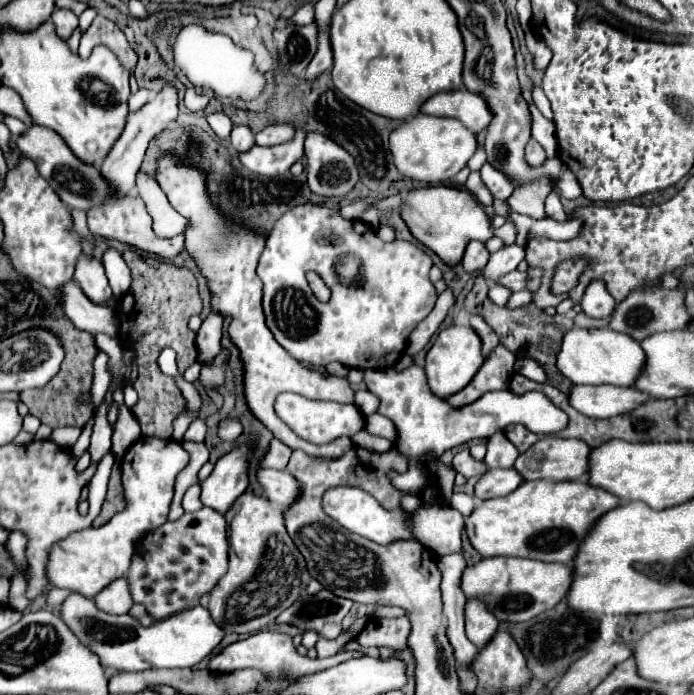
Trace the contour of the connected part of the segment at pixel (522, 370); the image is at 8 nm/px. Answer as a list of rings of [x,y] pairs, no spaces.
[[[526,357],[516,360],[514,371],[519,374],[524,374],[525,377],[535,382],[548,382],[547,375],[542,367],[536,361]]]

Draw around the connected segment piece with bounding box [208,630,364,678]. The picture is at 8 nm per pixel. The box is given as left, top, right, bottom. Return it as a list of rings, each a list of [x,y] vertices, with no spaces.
[[[266,630],[266,632],[252,634],[246,640],[240,640],[240,642],[234,642],[234,644],[226,646],[220,654],[210,658],[208,668],[216,668],[216,672],[234,672],[234,670],[240,670],[240,668],[258,668],[260,672],[264,672],[266,676],[272,676],[272,678],[282,678],[284,674],[290,674],[292,678],[296,678],[296,676],[306,676],[306,674],[314,674],[314,672],[332,668],[338,662],[344,662],[344,660],[350,660],[350,658],[360,658],[360,656],[364,656],[360,650],[352,650],[352,652],[338,652],[336,656],[330,656],[330,658],[324,658],[324,660],[320,660],[320,658],[310,660],[308,656],[300,656],[296,652],[296,648],[292,644],[292,636]]]

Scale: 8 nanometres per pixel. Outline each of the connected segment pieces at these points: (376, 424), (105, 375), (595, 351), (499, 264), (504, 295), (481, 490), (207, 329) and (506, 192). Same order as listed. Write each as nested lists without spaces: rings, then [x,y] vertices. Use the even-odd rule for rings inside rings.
[[[372,414],[366,418],[366,428],[368,432],[376,434],[376,436],[384,436],[390,442],[396,442],[396,426],[392,424],[390,418],[382,416],[382,414]]]
[[[101,350],[93,362],[94,374],[93,382],[90,390],[91,402],[94,408],[100,406],[100,400],[104,398],[110,384],[110,372],[108,372],[108,356]]]
[[[574,326],[574,330],[564,336],[556,366],[574,384],[612,384],[630,388],[636,384],[646,366],[646,354],[640,342],[632,340],[628,334],[614,332],[610,328],[586,330]]]
[[[518,244],[504,246],[502,250],[498,250],[490,256],[490,262],[486,264],[486,270],[484,270],[484,278],[496,280],[496,278],[516,270],[516,266],[522,260],[524,260],[524,248],[522,246],[518,246]]]
[[[490,286],[488,298],[490,298],[494,304],[498,304],[498,306],[504,306],[510,294],[512,294],[512,292],[508,292],[506,288],[500,288],[500,286]]]
[[[510,468],[510,470],[488,470],[478,480],[474,492],[476,492],[476,498],[480,498],[480,500],[500,498],[500,496],[508,496],[510,492],[514,492],[522,482],[524,482],[524,478],[514,468]]]
[[[210,312],[210,316],[202,322],[198,334],[196,334],[196,348],[198,348],[198,362],[200,364],[212,364],[212,360],[220,354],[222,336],[222,316],[216,312]]]
[[[486,162],[486,164],[482,166],[480,174],[482,174],[484,184],[486,184],[486,186],[490,188],[490,192],[494,194],[494,198],[508,200],[508,198],[512,196],[512,192],[514,192],[514,182],[512,182],[506,174],[502,174],[500,170],[496,170],[492,164]]]

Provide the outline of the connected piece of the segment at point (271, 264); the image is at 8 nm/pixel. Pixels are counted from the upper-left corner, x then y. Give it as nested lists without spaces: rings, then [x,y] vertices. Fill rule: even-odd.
[[[314,204],[296,206],[296,208],[288,210],[288,212],[276,222],[276,226],[272,228],[272,232],[268,234],[266,248],[264,248],[264,252],[262,252],[262,256],[260,256],[260,262],[258,262],[258,276],[260,276],[260,280],[264,282],[264,316],[266,316],[266,324],[268,324],[268,328],[270,328],[270,332],[274,334],[276,342],[278,342],[294,360],[298,360],[298,362],[308,362],[308,364],[312,364],[312,366],[326,366],[326,364],[336,362],[336,360],[362,360],[362,362],[368,362],[368,364],[344,364],[344,366],[348,366],[348,368],[360,368],[360,370],[366,370],[366,368],[374,368],[374,370],[390,368],[390,366],[402,356],[402,352],[404,352],[404,348],[406,348],[408,334],[432,312],[432,308],[434,308],[434,304],[436,304],[438,294],[436,294],[436,288],[434,288],[434,284],[430,282],[430,276],[428,276],[430,268],[432,268],[432,260],[428,258],[428,254],[422,252],[418,246],[414,246],[414,244],[410,244],[410,242],[404,242],[404,240],[382,242],[382,240],[374,234],[374,230],[370,230],[370,228],[368,228],[366,224],[362,224],[360,220],[346,220],[346,218],[342,218],[336,210],[330,210],[330,208],[326,208],[326,206],[314,206]],[[342,254],[354,254],[356,258],[362,260],[362,276],[360,276],[358,280],[344,282],[344,280],[340,280],[340,278],[336,276],[336,272],[334,272],[334,262],[336,262]],[[308,270],[314,270],[314,272],[326,282],[326,286],[328,286],[330,292],[332,292],[330,302],[324,304],[324,302],[320,302],[320,300],[312,294],[312,290],[310,290],[310,286],[308,286],[308,282],[306,282],[306,278],[304,278],[304,272],[308,272]]]

